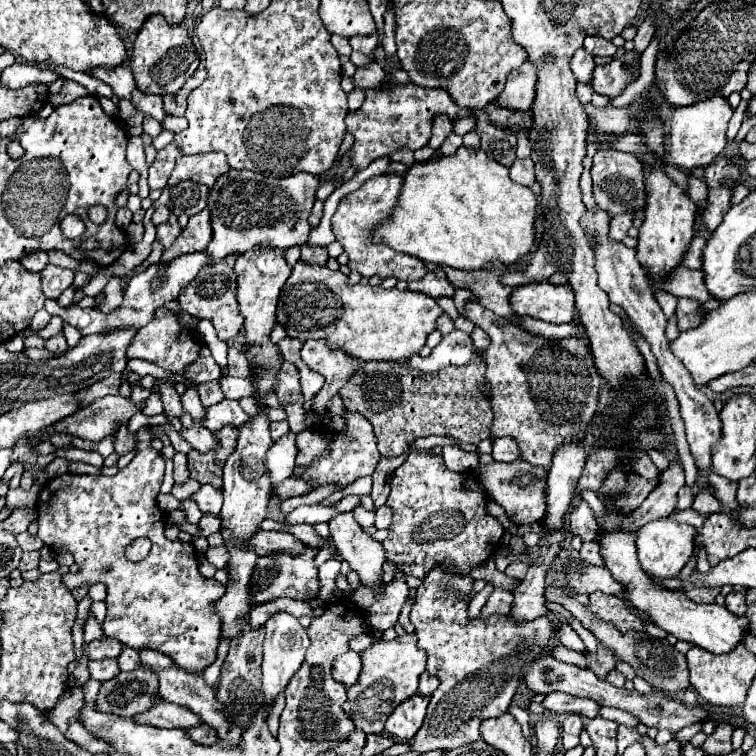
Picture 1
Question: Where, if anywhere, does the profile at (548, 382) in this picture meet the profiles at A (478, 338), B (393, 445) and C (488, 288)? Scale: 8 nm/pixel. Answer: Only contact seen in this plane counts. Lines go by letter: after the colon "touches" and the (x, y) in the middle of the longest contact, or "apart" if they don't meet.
A: touches (487, 334)
B: touches (488, 395)
C: touches (497, 315)

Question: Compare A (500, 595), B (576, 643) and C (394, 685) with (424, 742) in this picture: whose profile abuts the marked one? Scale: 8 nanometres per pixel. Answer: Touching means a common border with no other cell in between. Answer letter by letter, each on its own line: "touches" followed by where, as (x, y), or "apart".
A: touches (491, 615)
B: touches (556, 634)
C: touches (423, 650)

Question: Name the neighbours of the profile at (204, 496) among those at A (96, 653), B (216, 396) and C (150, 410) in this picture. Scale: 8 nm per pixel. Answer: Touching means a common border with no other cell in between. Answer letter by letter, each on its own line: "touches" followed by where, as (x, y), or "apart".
A: apart
B: apart
C: apart

